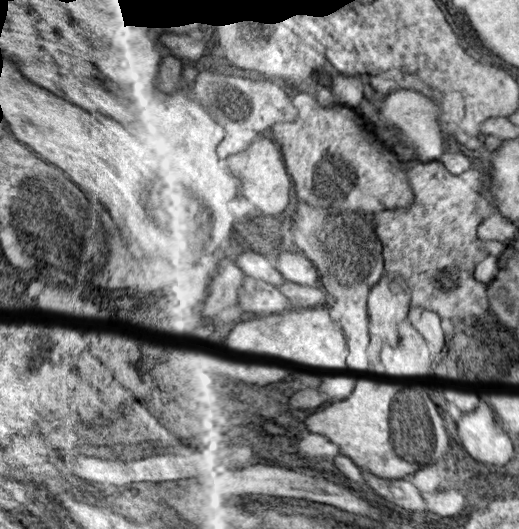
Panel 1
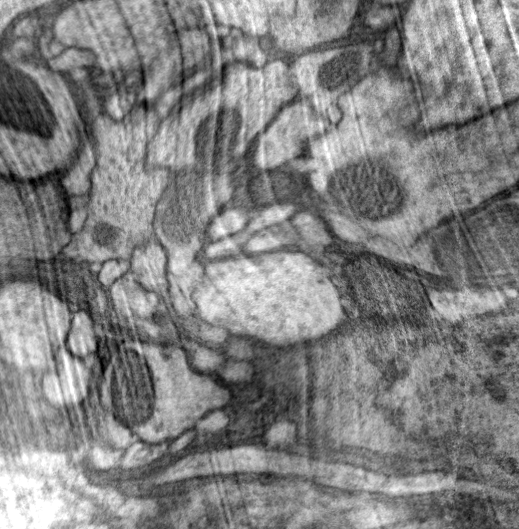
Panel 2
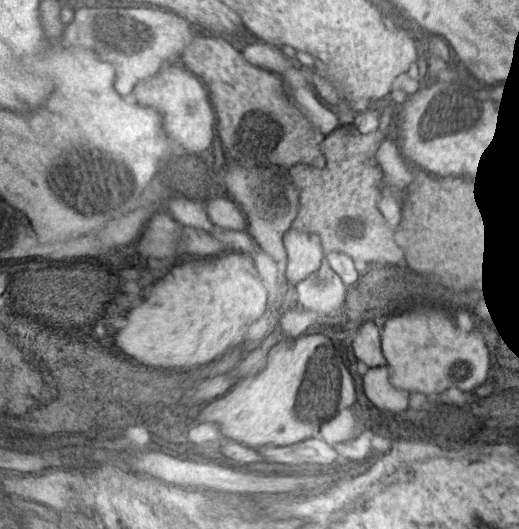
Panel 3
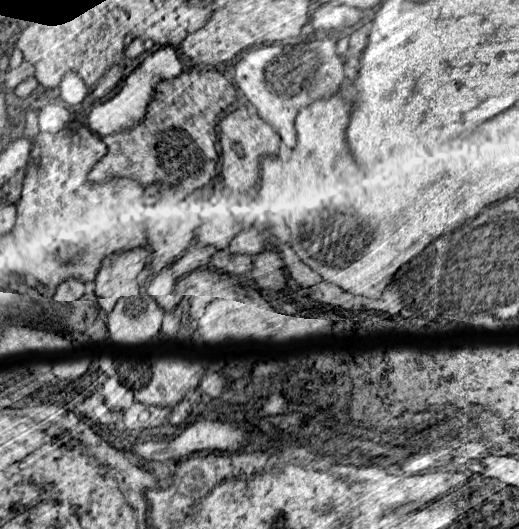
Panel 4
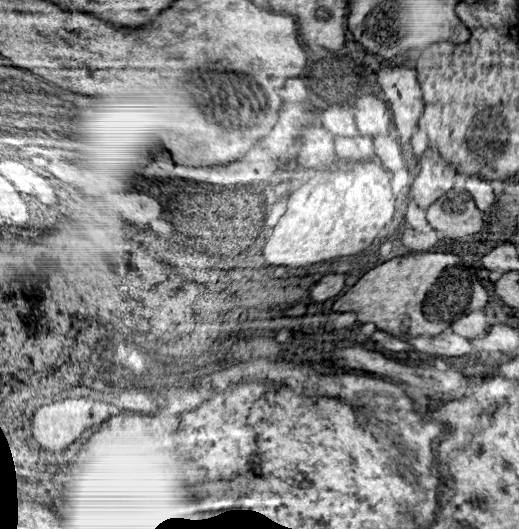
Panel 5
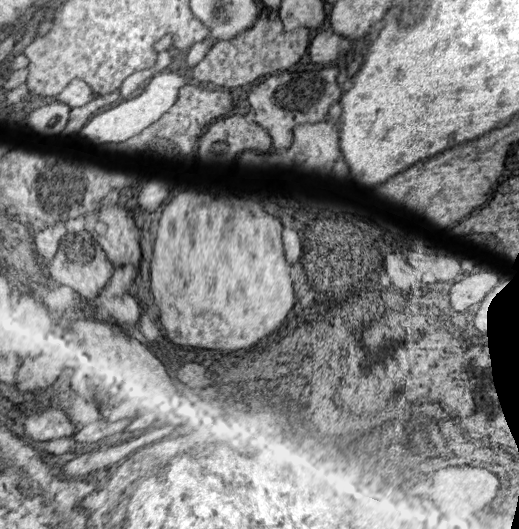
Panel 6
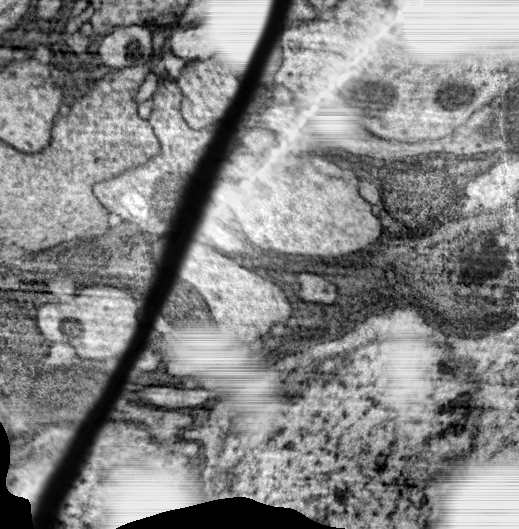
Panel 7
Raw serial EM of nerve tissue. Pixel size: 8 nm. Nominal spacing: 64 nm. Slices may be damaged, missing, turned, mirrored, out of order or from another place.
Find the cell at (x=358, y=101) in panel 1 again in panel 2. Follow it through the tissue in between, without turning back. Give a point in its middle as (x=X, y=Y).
(x=242, y=49)

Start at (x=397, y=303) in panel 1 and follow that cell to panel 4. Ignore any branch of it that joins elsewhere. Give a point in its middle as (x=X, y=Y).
(x=117, y=278)

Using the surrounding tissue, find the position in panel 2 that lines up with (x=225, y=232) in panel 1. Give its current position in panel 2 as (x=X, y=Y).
(x=315, y=187)

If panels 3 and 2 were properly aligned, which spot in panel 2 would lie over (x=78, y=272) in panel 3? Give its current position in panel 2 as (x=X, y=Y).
(x=373, y=268)

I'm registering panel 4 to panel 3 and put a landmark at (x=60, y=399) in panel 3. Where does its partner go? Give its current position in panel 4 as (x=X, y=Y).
(x=368, y=390)

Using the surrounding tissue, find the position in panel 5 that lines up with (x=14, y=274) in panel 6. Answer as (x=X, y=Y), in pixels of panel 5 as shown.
(x=518, y=231)

